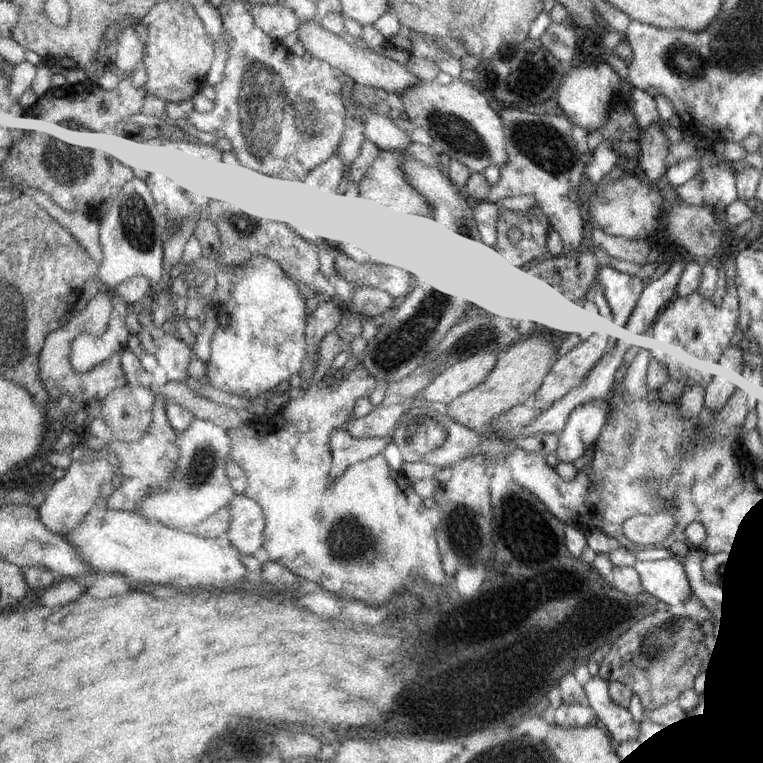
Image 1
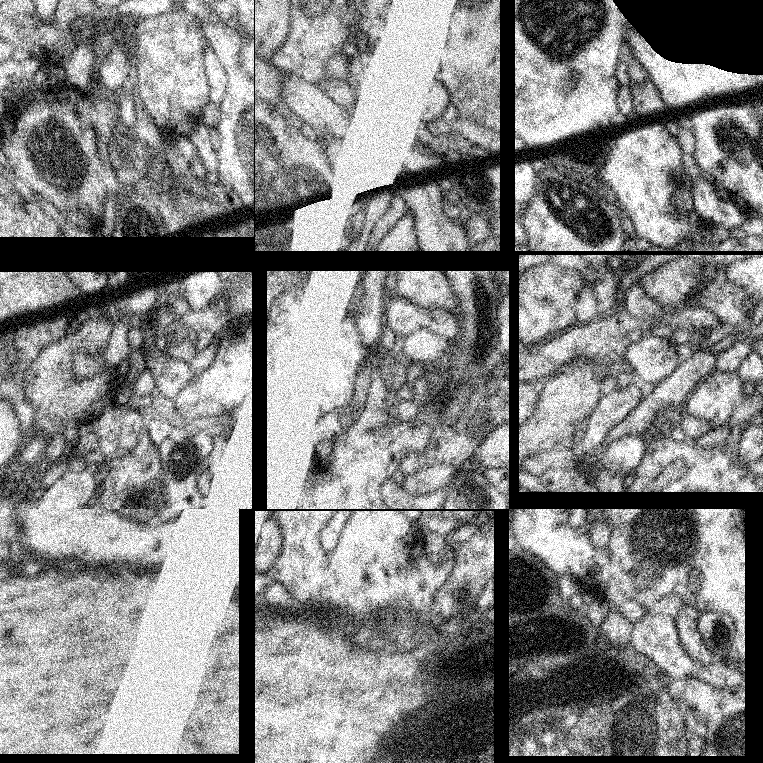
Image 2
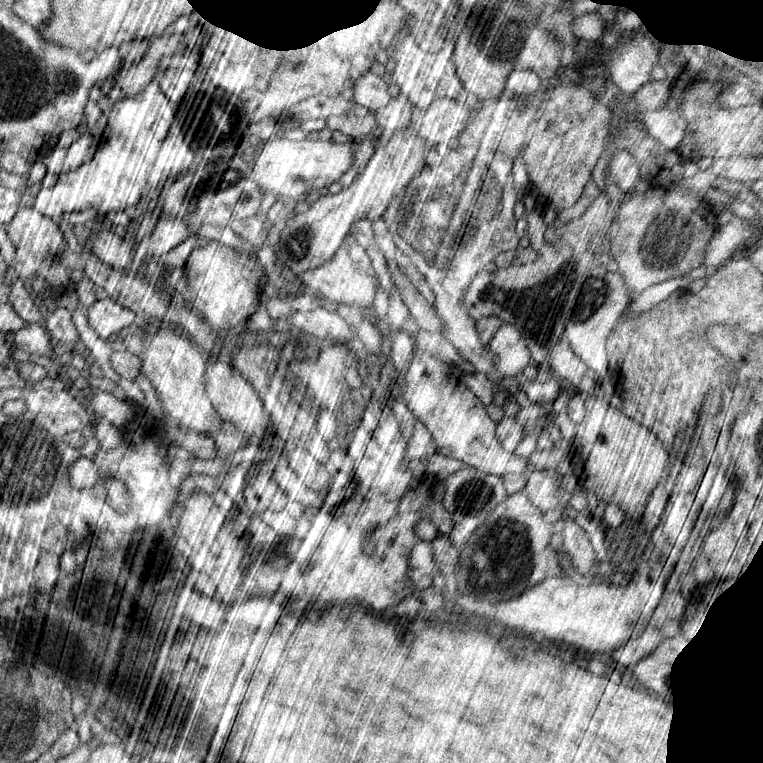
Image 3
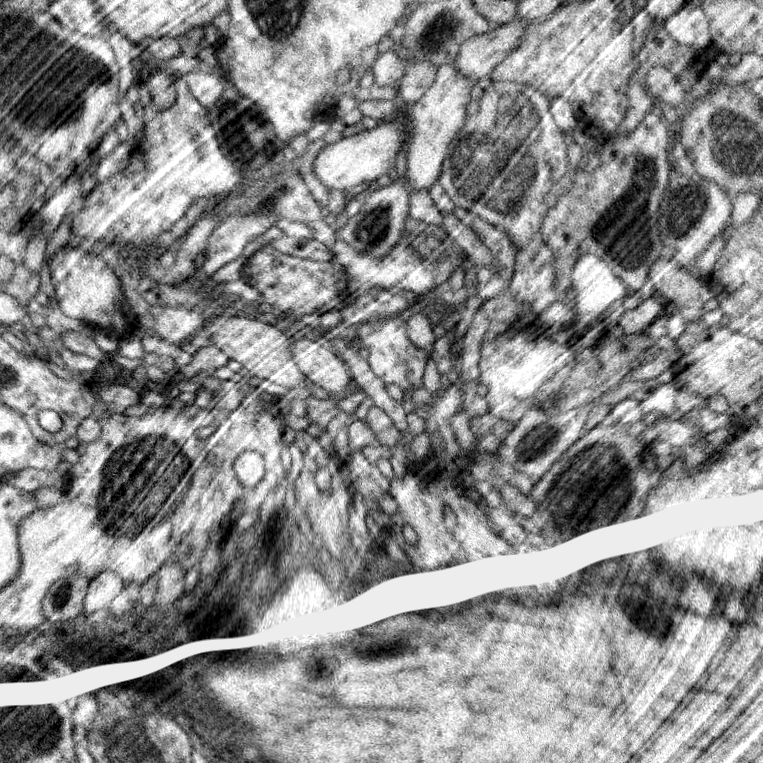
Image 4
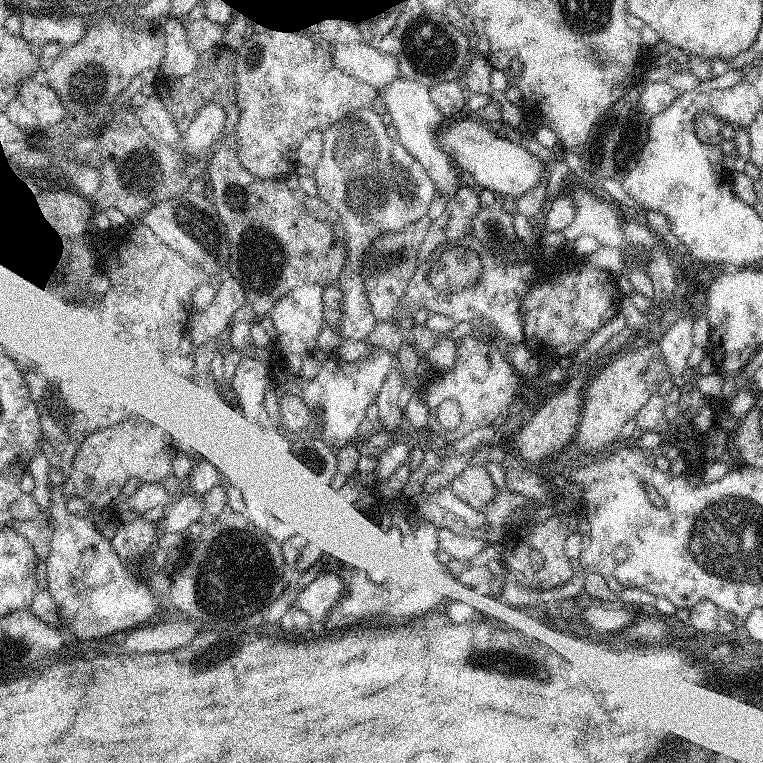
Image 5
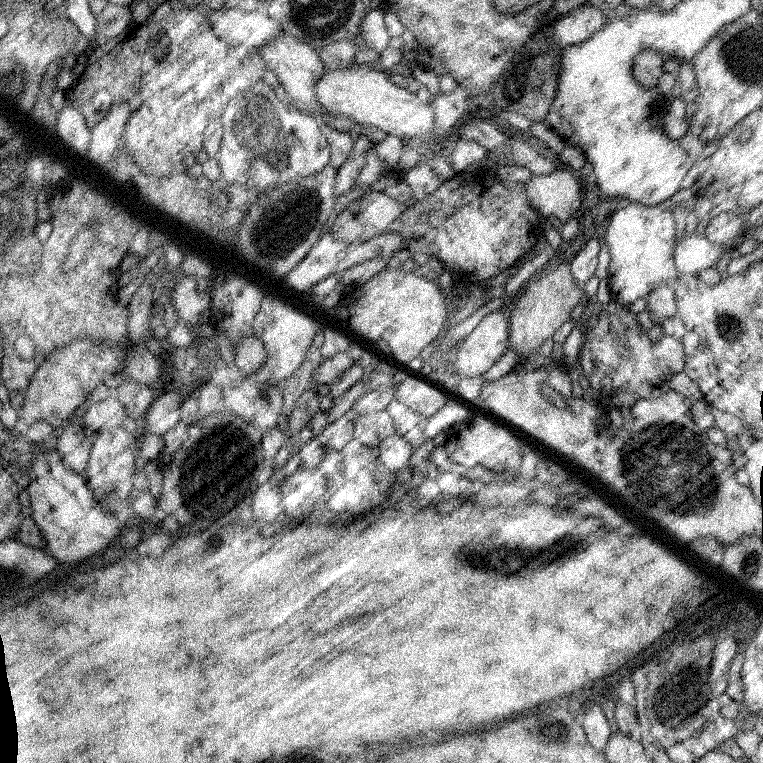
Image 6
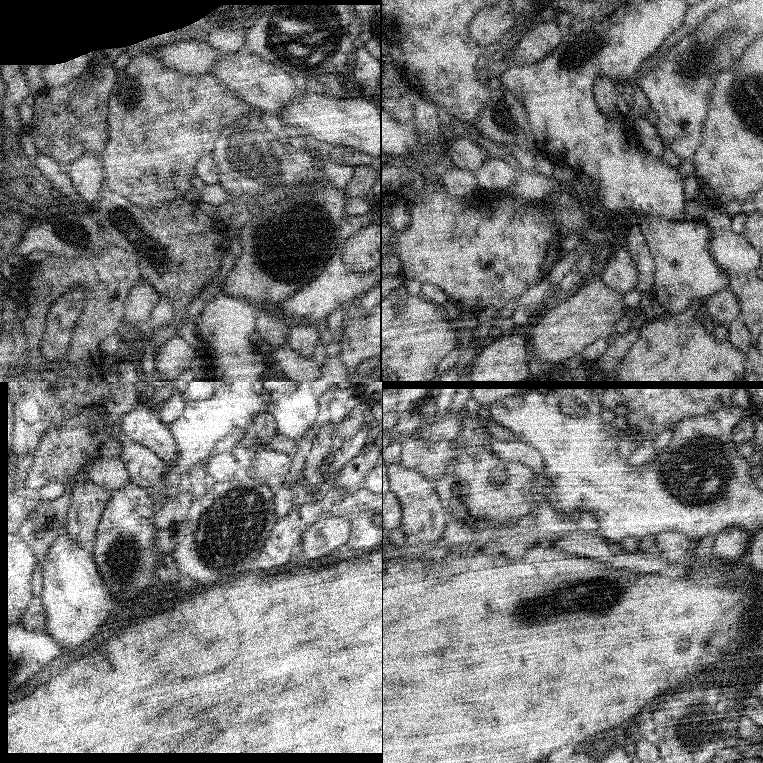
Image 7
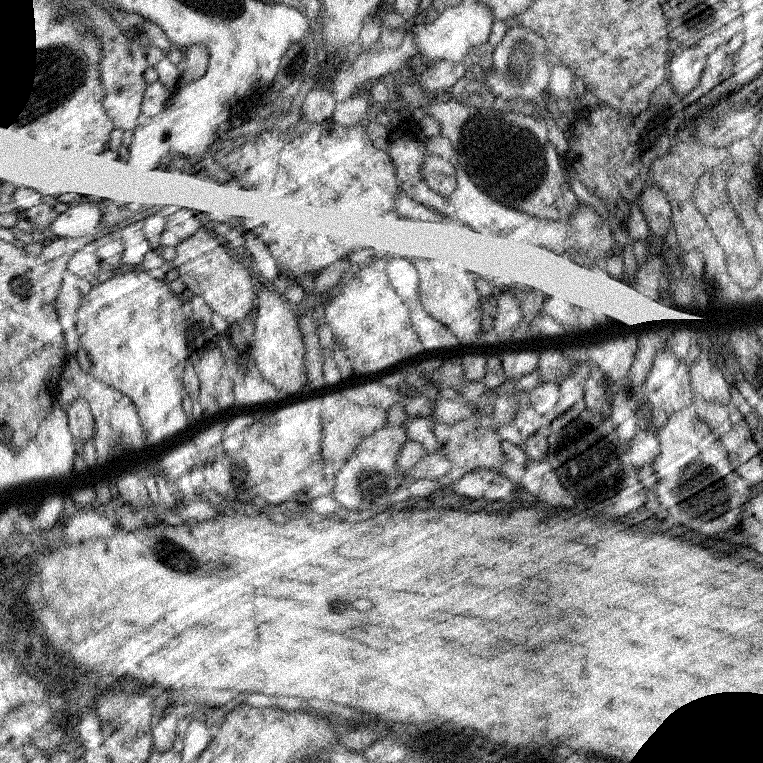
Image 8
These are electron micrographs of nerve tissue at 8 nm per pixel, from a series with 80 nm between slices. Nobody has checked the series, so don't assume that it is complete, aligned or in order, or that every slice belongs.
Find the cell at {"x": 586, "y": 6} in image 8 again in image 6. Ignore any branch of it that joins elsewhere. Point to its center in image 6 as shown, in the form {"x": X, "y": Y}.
{"x": 187, "y": 79}

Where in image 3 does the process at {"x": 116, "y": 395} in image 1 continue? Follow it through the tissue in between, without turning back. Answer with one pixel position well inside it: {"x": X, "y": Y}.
{"x": 542, "y": 491}

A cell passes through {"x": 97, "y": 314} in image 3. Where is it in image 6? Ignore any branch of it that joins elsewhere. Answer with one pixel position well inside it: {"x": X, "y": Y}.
{"x": 585, "y": 266}

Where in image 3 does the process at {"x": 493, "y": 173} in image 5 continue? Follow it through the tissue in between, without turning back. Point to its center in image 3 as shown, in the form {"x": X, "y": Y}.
{"x": 289, "y": 167}

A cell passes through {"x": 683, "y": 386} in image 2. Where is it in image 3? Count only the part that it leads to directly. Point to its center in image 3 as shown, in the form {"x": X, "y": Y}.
{"x": 58, "y": 325}

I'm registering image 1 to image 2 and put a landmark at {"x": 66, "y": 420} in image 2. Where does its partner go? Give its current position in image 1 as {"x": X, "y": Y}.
{"x": 77, "y": 406}

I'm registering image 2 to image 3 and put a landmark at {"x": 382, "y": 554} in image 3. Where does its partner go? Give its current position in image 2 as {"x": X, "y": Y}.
{"x": 316, "y": 540}

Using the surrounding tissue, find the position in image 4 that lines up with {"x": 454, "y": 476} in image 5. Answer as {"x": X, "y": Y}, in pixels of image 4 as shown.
{"x": 393, "y": 425}

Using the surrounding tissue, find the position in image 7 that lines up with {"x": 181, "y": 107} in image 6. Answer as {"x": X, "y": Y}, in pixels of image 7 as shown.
{"x": 161, "y": 139}

